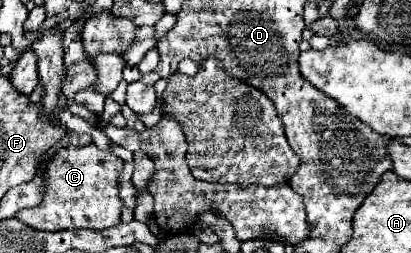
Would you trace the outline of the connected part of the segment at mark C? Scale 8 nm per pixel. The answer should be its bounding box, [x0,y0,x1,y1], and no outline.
[17,143,125,229]

